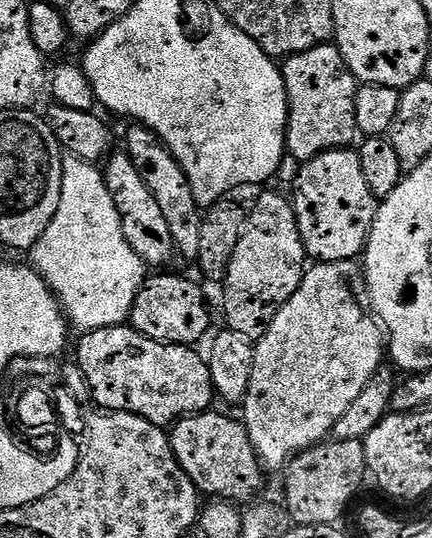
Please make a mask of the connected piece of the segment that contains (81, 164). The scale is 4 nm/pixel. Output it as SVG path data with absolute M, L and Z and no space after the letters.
M70 158L65 161L62 174L60 206L44 234L34 243L32 267L46 279L46 285L54 291L66 313L67 321L79 333L95 332L101 328L116 328L130 319L130 311L148 279L143 253L124 238L122 219L112 202L112 194L106 185L105 175L98 172L93 163Z

